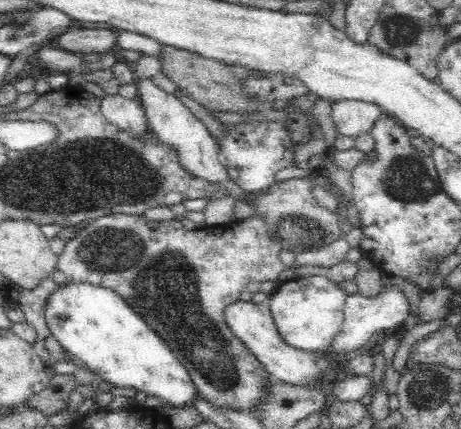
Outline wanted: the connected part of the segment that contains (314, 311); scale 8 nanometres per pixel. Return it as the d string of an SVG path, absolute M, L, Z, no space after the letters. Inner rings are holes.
M322 275L289 279L267 299L275 328L283 342L305 352L324 351L339 334L344 321L344 294L341 287Z

